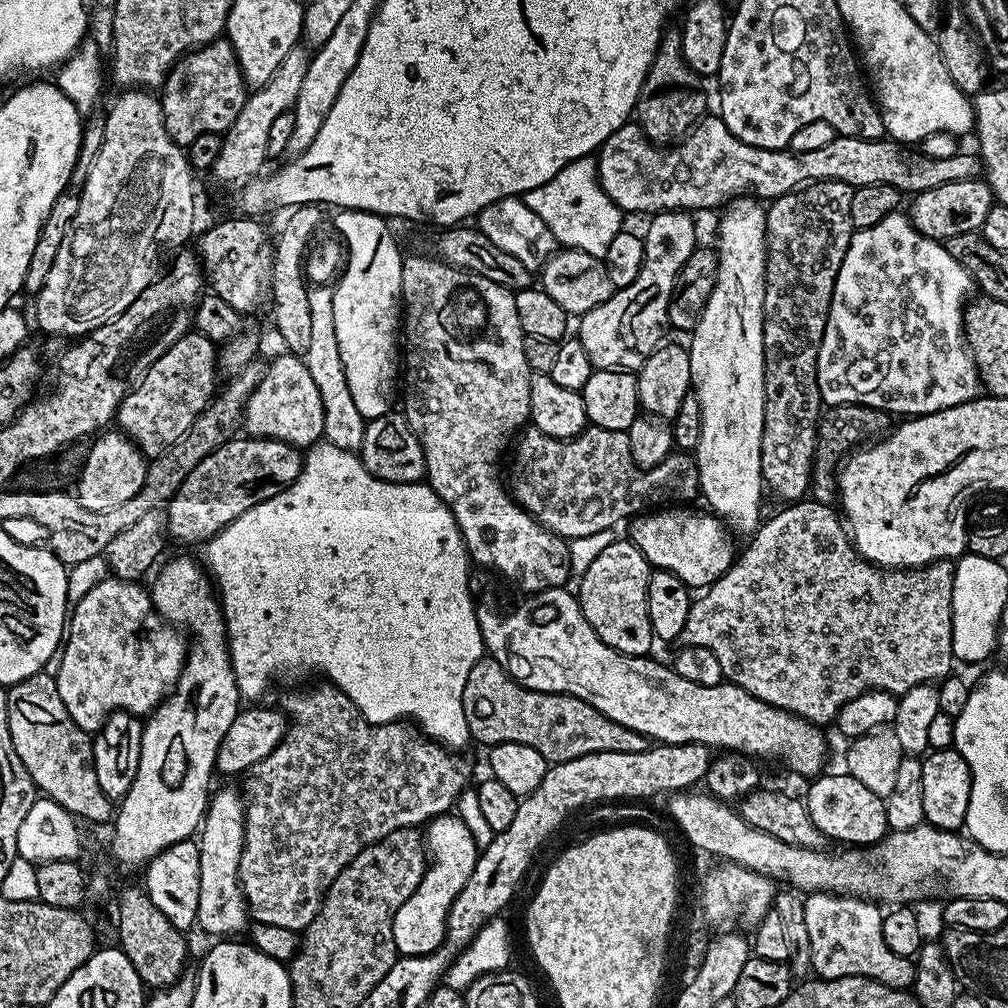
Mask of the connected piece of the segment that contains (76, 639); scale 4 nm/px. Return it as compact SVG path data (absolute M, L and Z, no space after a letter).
M101 578L82 602L71 609L66 624L66 643L58 656L60 665L54 668L58 695L62 697L66 710L70 710L70 718L74 718L80 729L89 734L99 732L114 712L131 712L134 716L147 717L179 683L189 649L181 629L166 622L156 612L149 589L143 583Z

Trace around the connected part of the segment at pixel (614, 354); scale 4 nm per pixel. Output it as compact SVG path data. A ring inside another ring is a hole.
M684 210L655 213L651 217L652 225L649 226L648 233L643 233L642 236L644 261L642 270L638 270L638 278L634 278L634 282L630 282L630 286L615 289L609 300L594 306L594 310L585 312L583 316L579 317L578 339L582 342L582 346L586 346L586 354L590 358L593 369L639 370L646 362L646 358L650 358L650 354L654 354L654 350L660 347L665 339L664 331L668 332L670 328L668 307L670 306L671 291L674 290L679 272L683 270L683 264L698 247L696 224L688 216L691 215Z

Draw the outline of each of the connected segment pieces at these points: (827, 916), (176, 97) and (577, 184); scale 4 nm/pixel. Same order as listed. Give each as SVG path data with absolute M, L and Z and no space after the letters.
M813 892L805 899L806 930L810 933L812 972L821 980L865 976L891 988L913 987L915 963L907 956L894 954L882 938L884 912L879 903L858 896L834 892Z
M217 38L210 41L209 44L203 44L198 49L184 53L173 64L168 72L168 77L164 79L158 99L164 111L164 125L170 138L176 144L187 146L194 142L194 138L207 132L219 134L227 132L229 126L234 122L234 118L238 118L238 110L242 110L246 99L244 75L238 66L238 58L232 48L232 43L226 38Z
M583 156L570 162L550 182L524 193L522 199L554 234L557 245L577 248L591 256L604 257L610 250L610 242L622 231L620 207L602 190L596 177L596 161L592 156Z

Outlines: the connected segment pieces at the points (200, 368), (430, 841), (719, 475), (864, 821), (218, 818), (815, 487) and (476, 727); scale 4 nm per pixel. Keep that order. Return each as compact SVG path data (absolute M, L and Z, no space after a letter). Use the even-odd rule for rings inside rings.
M197 330L184 333L178 342L147 365L148 373L140 383L126 394L116 411L114 420L145 457L161 456L167 448L174 446L194 422L198 414L207 408L214 396L218 377L218 348L210 338Z
M459 815L434 816L427 821L426 844L431 856L422 882L418 882L418 890L414 890L414 894L402 902L392 919L392 947L400 956L425 956L443 944L448 934L450 906L454 898L458 898L462 886L466 886L476 865L477 842Z
M746 195L729 200L723 212L720 233L714 243L717 280L696 328L690 333L692 344L687 345L692 386L702 406L702 438L698 438L694 459L700 471L702 500L713 508L709 509L726 522L733 533L751 534L762 523L760 491L766 488L760 457L764 429L764 275L768 249L766 208L757 197Z
M820 774L811 781L806 795L808 813L829 840L837 840L840 846L871 846L883 840L890 829L886 822L885 797L874 794L867 786L862 786L858 778L847 774L824 776Z
M224 788L208 802L202 827L198 832L200 846L200 889L196 924L212 938L232 938L249 927L250 909L240 887L240 859L244 849L244 806L241 793Z
M837 404L825 407L820 422L816 425L816 454L812 461L810 481L811 499L816 500L819 504L829 503L828 487L831 484L833 487L838 462L843 461L853 450L883 437L893 427L893 424L893 417L889 413L865 404Z
M482 658L474 666L474 670L470 670L470 678L466 678L466 690L462 694L462 706L466 714L468 735L473 741L481 740L484 746L506 742L534 746L534 750L538 750L538 754L542 754L542 758L552 764L570 762L574 758L599 752L645 752L650 746L648 737L626 726L618 726L618 722L613 720L598 718L594 706L582 702L582 698L568 696L565 692L539 692L523 688L494 658Z

